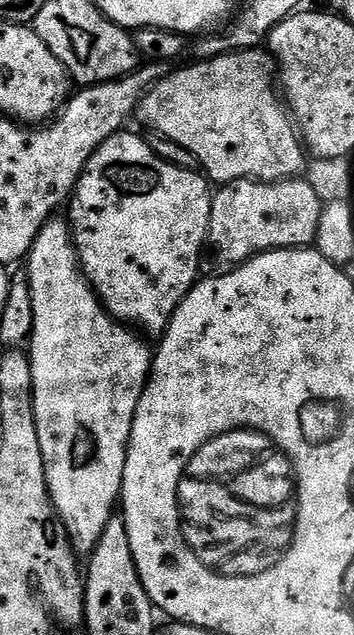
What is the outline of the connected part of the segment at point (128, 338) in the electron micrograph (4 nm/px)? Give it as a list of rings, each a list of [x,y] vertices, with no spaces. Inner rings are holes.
[[[49,220],[40,229],[26,259],[26,277],[34,308],[30,339],[34,420],[38,424],[38,444],[42,444],[42,460],[52,507],[64,525],[73,550],[77,555],[87,556],[98,544],[102,528],[112,519],[115,511],[112,509],[117,509],[120,501],[130,432],[138,400],[152,372],[154,354],[135,329],[116,321],[105,310],[80,268],[69,223],[56,221]]]

